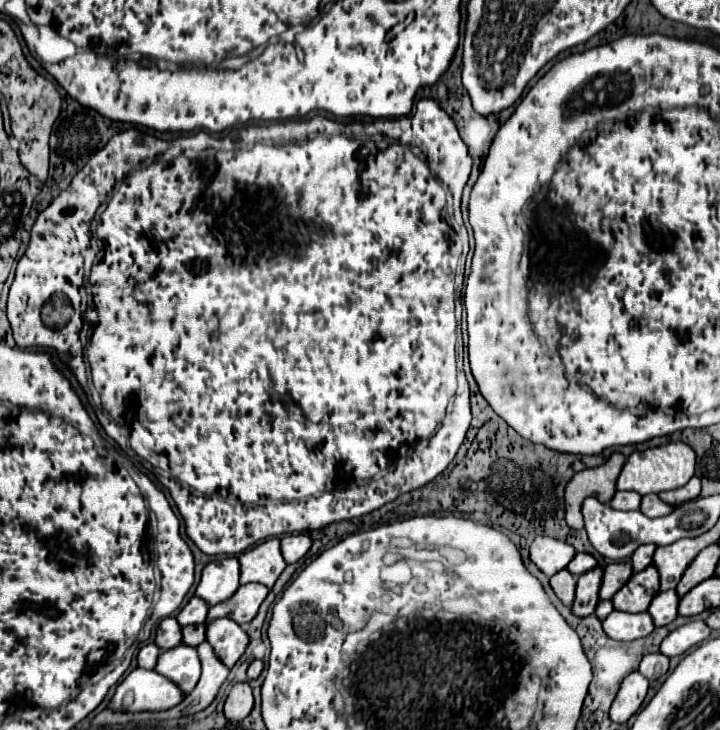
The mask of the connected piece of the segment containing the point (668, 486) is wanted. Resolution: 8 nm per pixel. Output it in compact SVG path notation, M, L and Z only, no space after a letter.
M668 442L664 446L648 448L644 452L634 452L626 460L620 476L618 476L618 490L634 490L640 496L652 494L652 492L664 492L664 490L676 490L684 486L696 470L696 454L694 450L684 442Z

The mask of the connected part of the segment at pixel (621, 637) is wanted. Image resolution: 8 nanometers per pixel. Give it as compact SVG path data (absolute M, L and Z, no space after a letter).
M614 610L604 622L604 632L618 642L632 642L638 638L648 636L654 630L652 618L648 616L648 612L640 612L640 614L628 614L628 612L620 612Z

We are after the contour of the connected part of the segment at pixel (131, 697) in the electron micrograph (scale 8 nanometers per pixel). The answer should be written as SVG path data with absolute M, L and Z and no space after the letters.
M134 668L118 686L108 704L114 712L156 712L168 710L180 700L184 694L172 684L168 678L156 674L154 670Z

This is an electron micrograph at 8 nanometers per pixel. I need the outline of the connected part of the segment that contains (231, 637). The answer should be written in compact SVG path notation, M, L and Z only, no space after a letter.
M220 618L208 624L206 640L228 668L232 668L240 660L248 646L248 634L230 618Z

